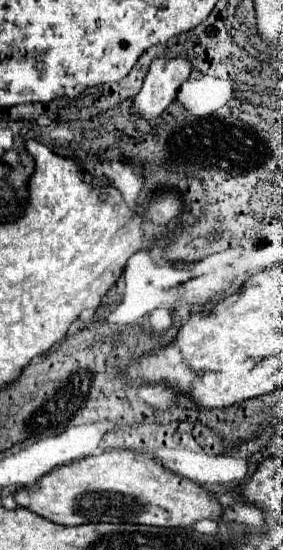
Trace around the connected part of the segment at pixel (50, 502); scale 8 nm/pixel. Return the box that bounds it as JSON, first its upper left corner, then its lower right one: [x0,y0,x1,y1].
[16,450,224,528]

